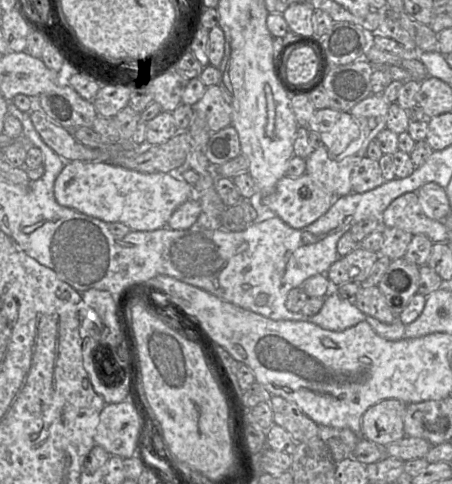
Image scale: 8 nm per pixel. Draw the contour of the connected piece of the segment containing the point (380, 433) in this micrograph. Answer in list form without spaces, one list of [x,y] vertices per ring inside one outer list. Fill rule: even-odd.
[[[385,399],[368,408],[361,418],[361,437],[381,447],[405,437],[405,405],[398,399]]]

